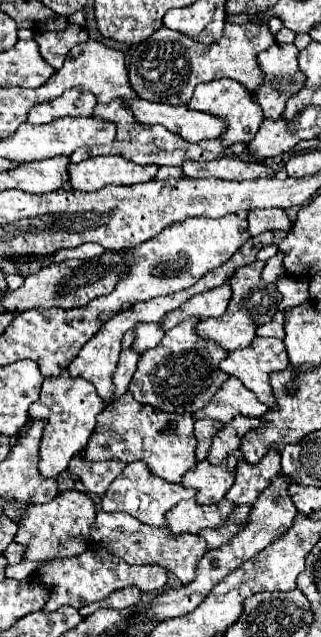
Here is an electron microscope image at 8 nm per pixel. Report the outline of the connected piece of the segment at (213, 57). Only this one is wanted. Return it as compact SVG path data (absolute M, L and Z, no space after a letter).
M228 22L224 26L222 38L214 44L198 44L186 34L162 26L148 40L134 48L128 66L130 86L140 98L164 104L186 104L198 84L218 78L230 78L244 84L248 90L254 90L262 84L262 70L256 62L256 54L270 48L272 44L272 32L268 26L260 24L238 26Z

